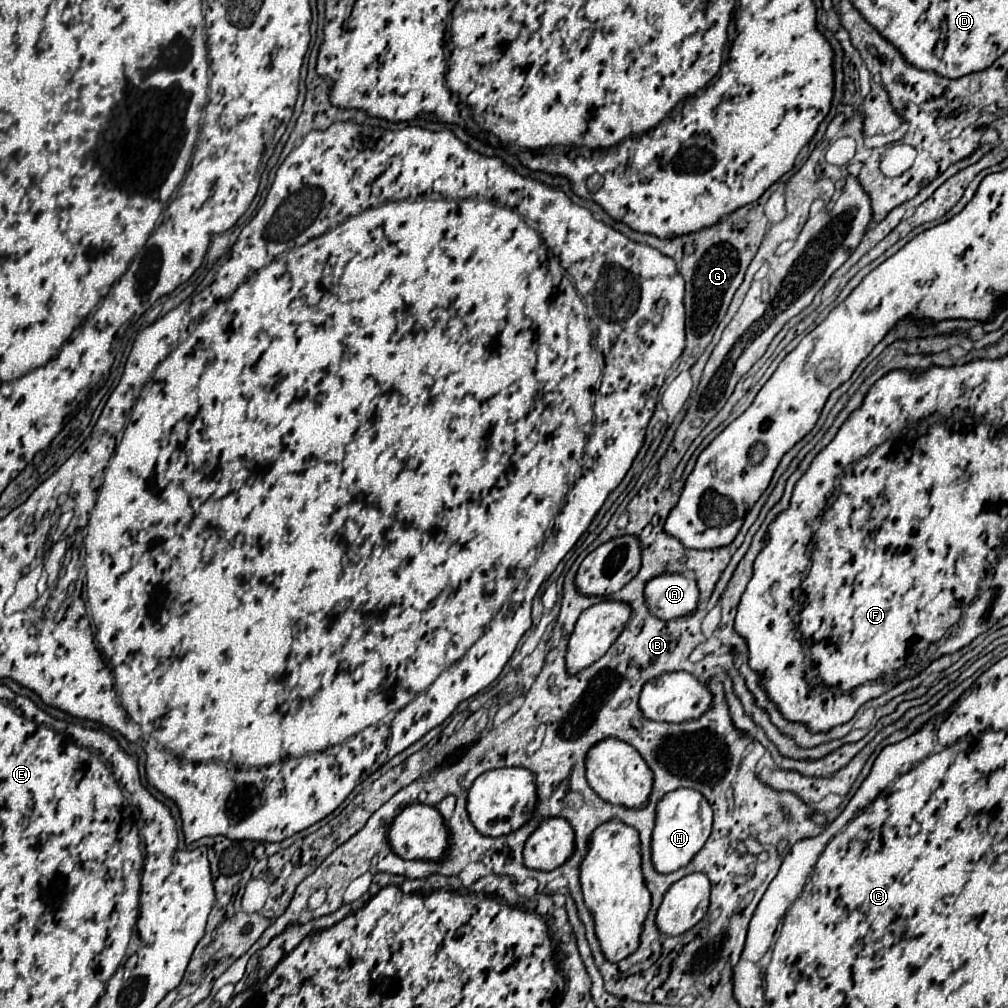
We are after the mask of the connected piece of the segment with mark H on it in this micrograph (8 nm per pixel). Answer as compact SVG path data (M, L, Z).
M679 788L667 792L655 808L655 828L651 834L651 860L657 872L675 872L689 864L689 860L703 848L711 834L713 810L709 802L693 788Z

